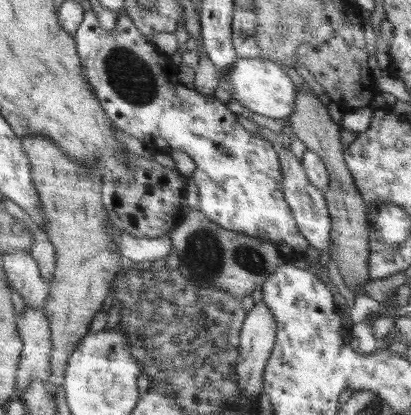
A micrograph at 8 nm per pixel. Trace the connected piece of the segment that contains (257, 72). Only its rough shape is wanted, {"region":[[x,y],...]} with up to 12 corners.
{"region":[[237,58],[219,86],[269,118],[295,111],[295,85],[276,62]]}

